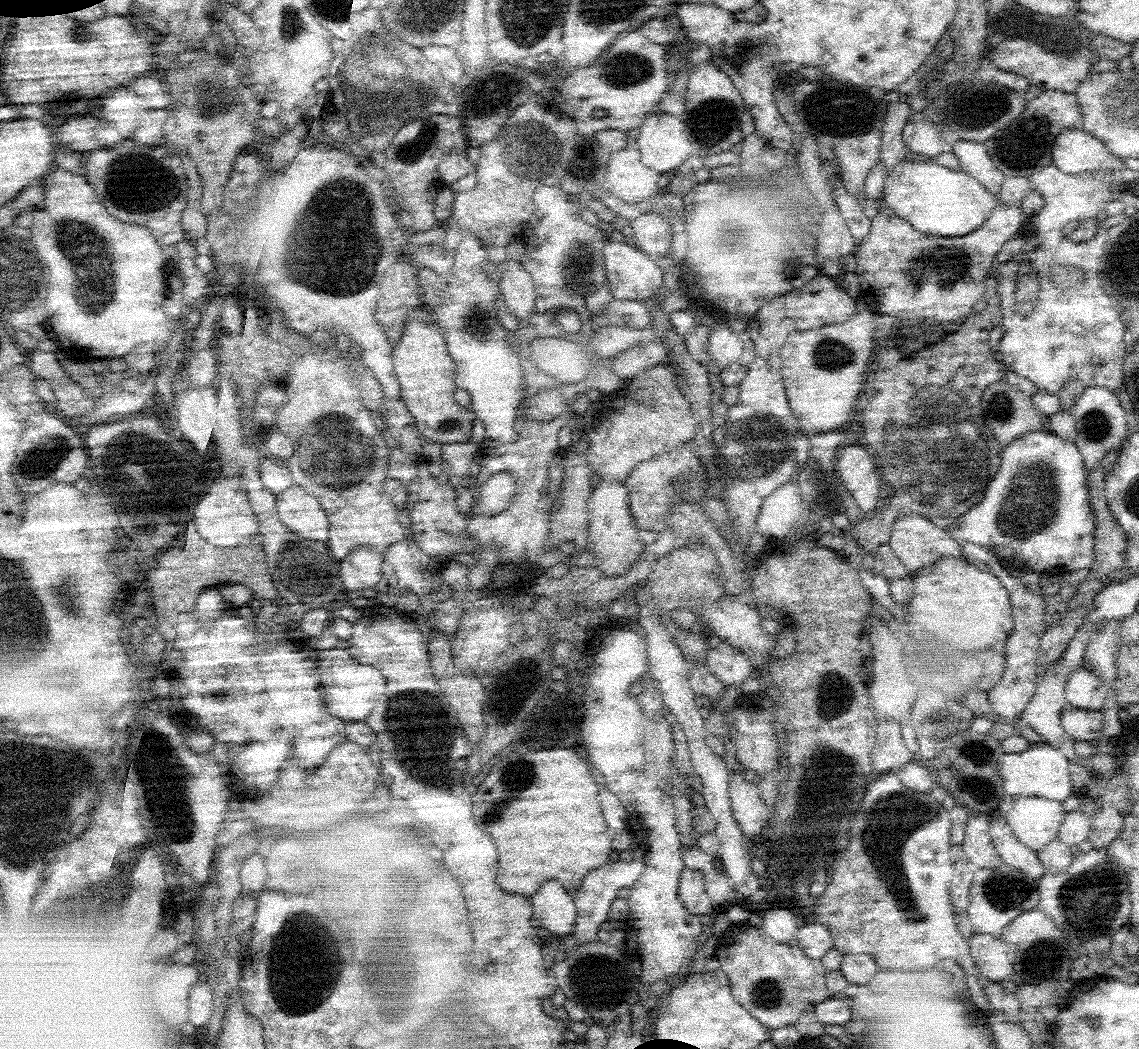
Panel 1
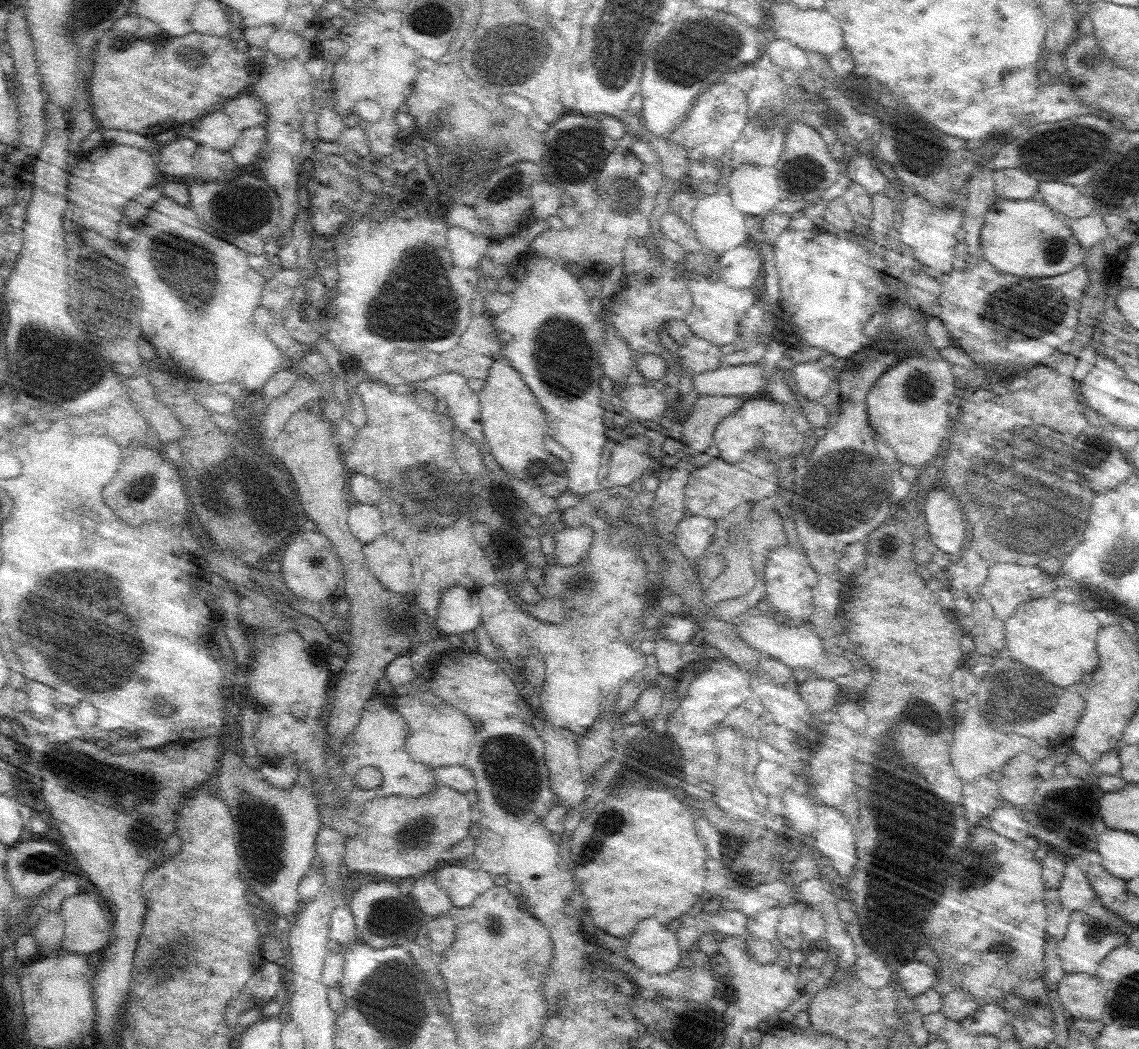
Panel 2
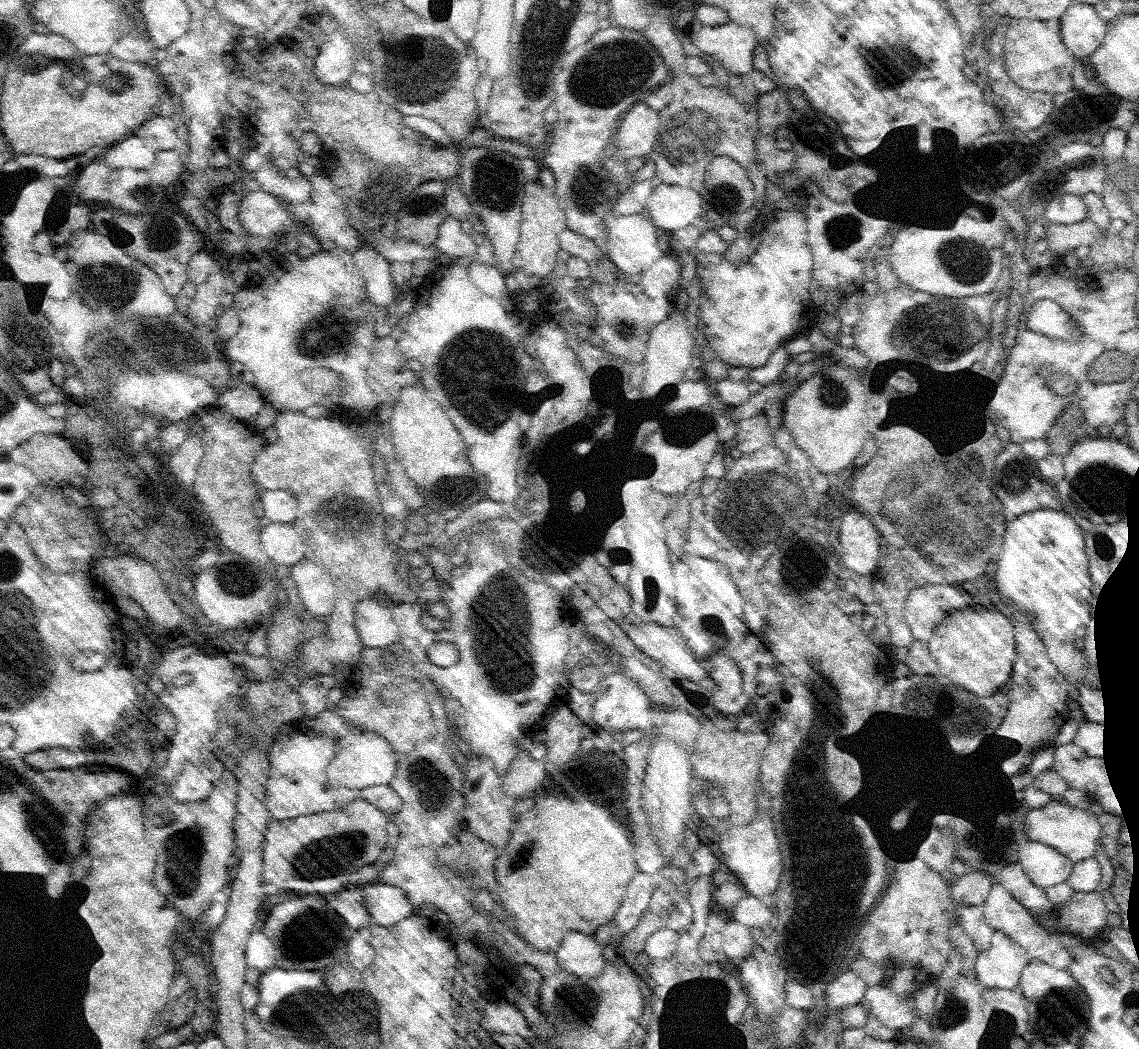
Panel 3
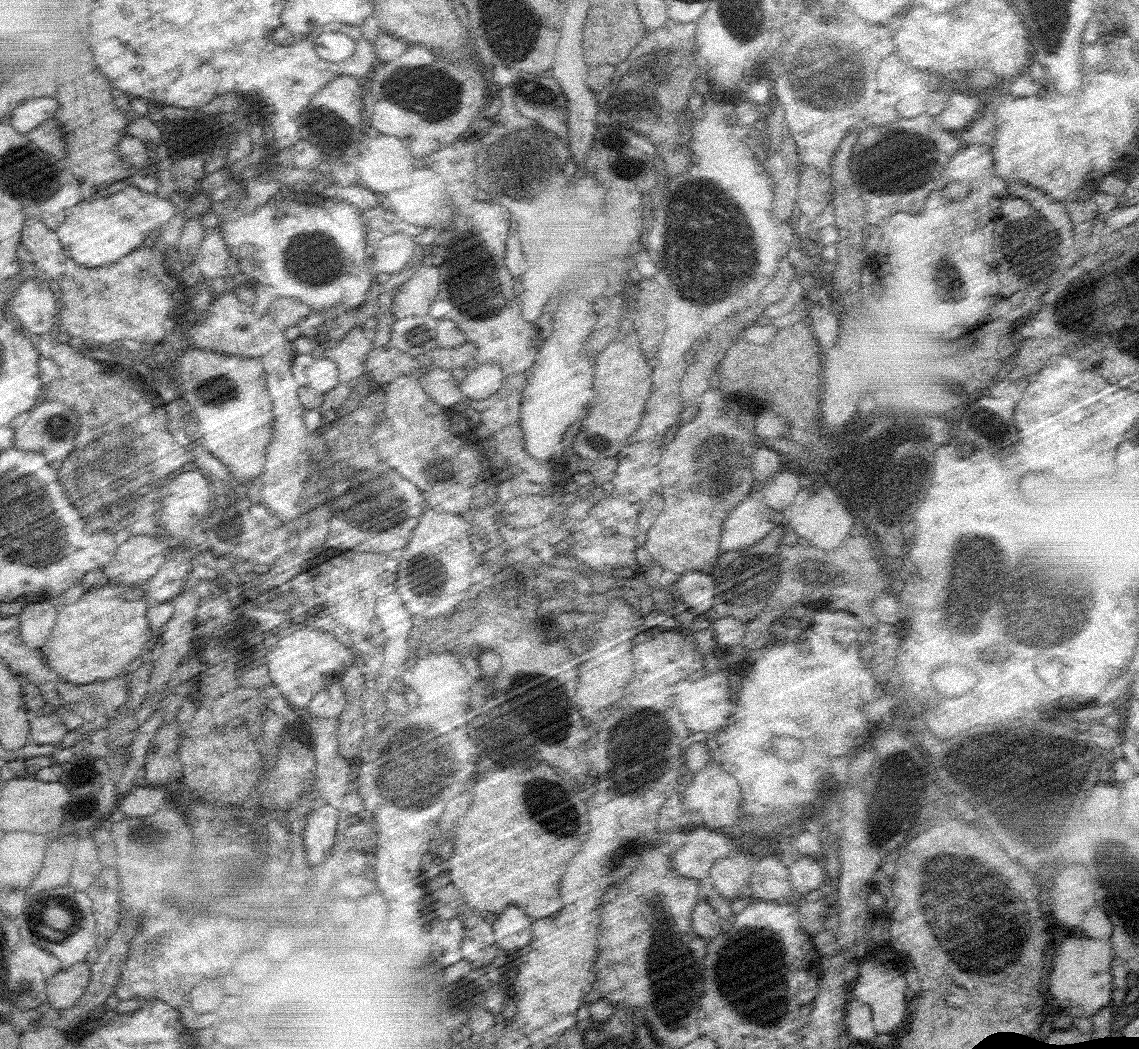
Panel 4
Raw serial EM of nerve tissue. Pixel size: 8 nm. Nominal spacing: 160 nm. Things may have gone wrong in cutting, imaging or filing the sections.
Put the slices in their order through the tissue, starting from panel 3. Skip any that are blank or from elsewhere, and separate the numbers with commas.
3, 2, 1, 4

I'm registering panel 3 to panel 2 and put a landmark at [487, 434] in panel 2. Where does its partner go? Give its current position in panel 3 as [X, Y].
[404, 454]

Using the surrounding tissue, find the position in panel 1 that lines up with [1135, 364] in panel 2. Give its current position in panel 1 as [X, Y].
[1047, 323]

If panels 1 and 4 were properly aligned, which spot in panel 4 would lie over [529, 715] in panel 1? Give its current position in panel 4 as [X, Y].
[527, 732]

